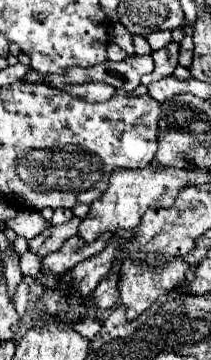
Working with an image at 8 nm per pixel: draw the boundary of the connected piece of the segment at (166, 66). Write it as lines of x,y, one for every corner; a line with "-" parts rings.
171,42
167,48
161,48
161,50
153,52
151,56
153,56
153,62
155,62
155,70
141,78
143,86
149,86
151,82
173,74
175,66
177,66
177,58
179,58
179,44

